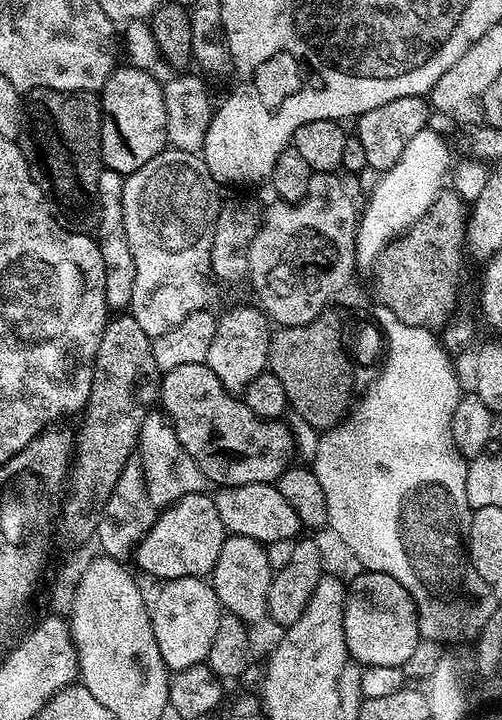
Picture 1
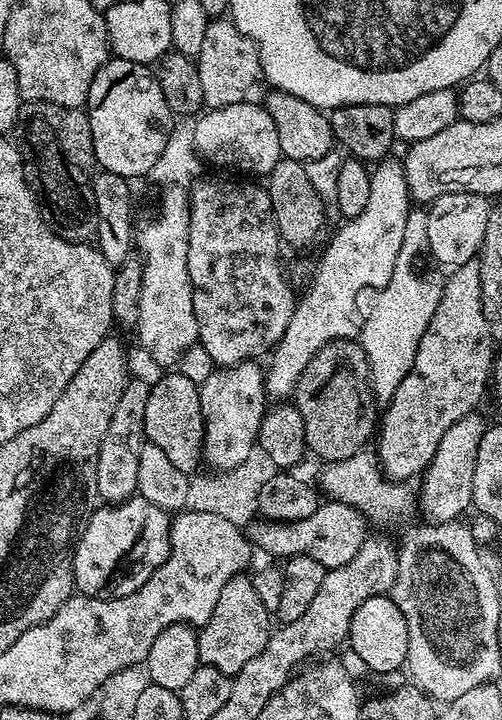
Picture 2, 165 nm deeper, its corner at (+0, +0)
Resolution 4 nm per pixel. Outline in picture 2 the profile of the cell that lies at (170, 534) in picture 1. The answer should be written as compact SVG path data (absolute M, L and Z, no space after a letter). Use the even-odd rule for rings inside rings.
M139 494L124 500L102 506L88 520L84 533L79 533L74 547L71 549L71 567L75 591L81 596L100 596L111 598L134 594L154 574L154 570L168 557L169 513L164 509L146 502Z

